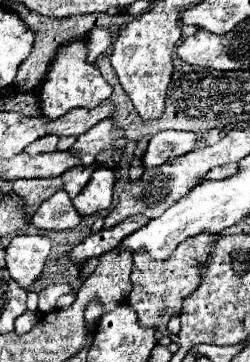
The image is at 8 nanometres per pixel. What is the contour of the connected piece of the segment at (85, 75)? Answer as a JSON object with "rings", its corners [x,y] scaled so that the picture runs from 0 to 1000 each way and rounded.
{"rings":[[[296,108],[288,119],[264,119],[224,141],[224,157],[176,213],[168,257],[160,257],[160,301],[168,318],[192,329],[248,323],[296,296],[384,296],[400,279],[432,273],[448,257],[448,240],[416,224],[392,185],[376,174],[344,169],[352,152],[352,108]]]}

